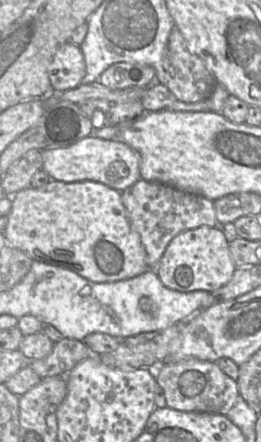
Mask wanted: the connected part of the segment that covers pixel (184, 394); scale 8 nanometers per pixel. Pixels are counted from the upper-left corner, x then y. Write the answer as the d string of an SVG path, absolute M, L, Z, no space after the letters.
M200 360L164 361L153 369L156 369L158 385L164 390L167 407L172 409L226 415L240 394L237 382L226 375L216 362Z

